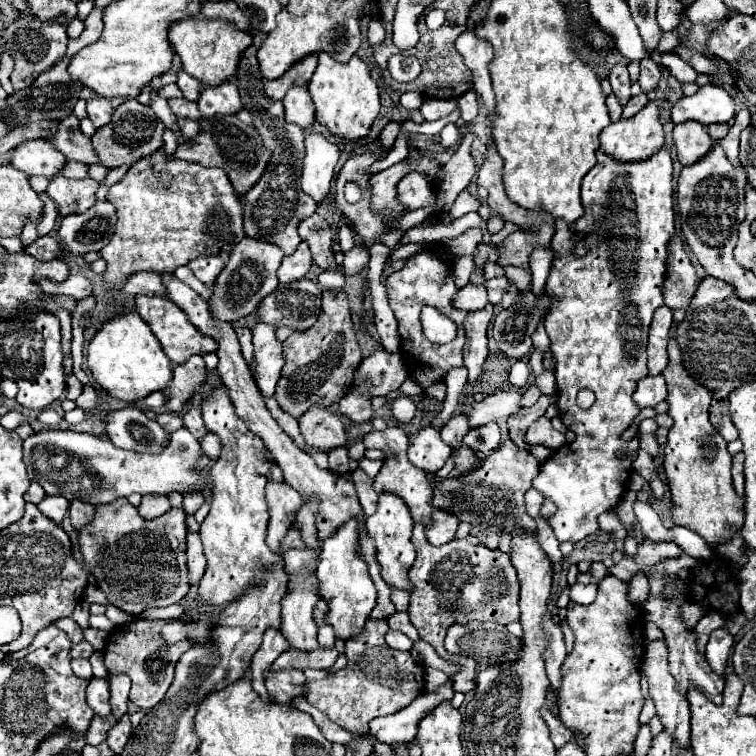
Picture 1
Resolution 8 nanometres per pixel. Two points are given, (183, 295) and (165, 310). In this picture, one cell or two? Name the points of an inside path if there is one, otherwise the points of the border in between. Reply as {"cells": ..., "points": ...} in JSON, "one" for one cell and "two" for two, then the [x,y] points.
{"cells":"two","points":[[167,296],[186,313],[189,320],[202,333],[216,341],[218,350],[215,353]]}

